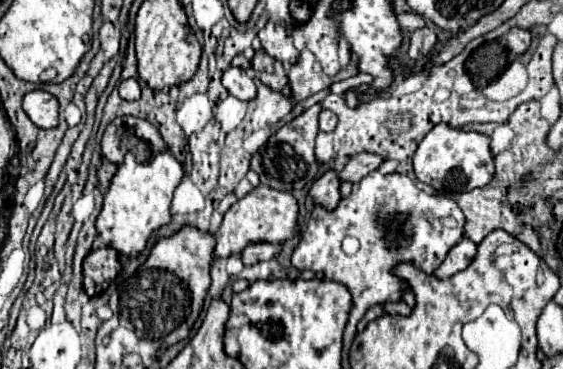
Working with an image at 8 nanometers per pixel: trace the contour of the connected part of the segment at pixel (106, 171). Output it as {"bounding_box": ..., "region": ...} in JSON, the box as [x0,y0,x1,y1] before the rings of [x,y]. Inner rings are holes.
{"bounding_box":[98,161,118,191],"region":[[[104,161],[104,163],[100,165],[100,169],[98,169],[98,181],[100,181],[102,191],[106,191],[106,189],[110,187],[110,181],[112,181],[112,177],[114,177],[116,171],[118,171],[118,165],[114,165],[114,163],[110,163],[110,161]]]}

